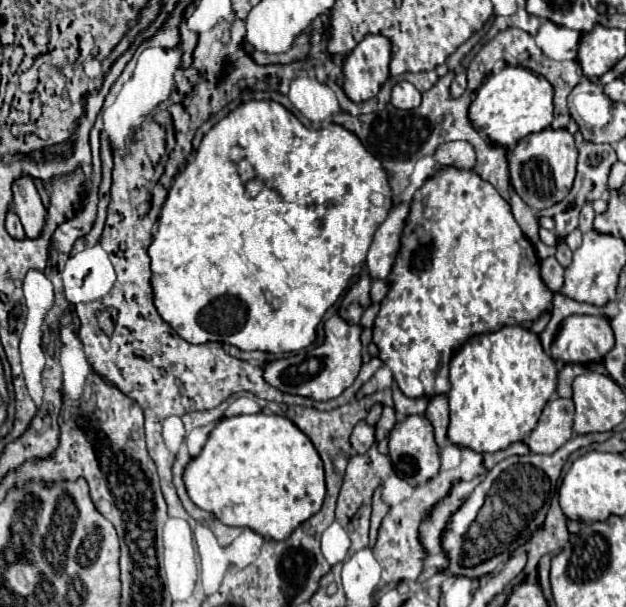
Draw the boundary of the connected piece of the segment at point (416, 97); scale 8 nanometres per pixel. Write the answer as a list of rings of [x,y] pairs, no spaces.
[[[400,81],[392,89],[392,105],[396,109],[416,109],[420,105],[420,91],[410,81]]]

